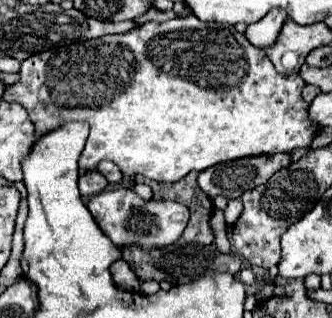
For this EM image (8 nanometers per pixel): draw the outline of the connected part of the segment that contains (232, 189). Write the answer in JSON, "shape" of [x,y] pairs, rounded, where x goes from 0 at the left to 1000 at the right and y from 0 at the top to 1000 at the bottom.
{"shape":[[[867,484],[723,497],[608,535],[596,547],[596,579],[633,623],[723,623],[741,597],[795,579],[825,541],[867,516]]]}

